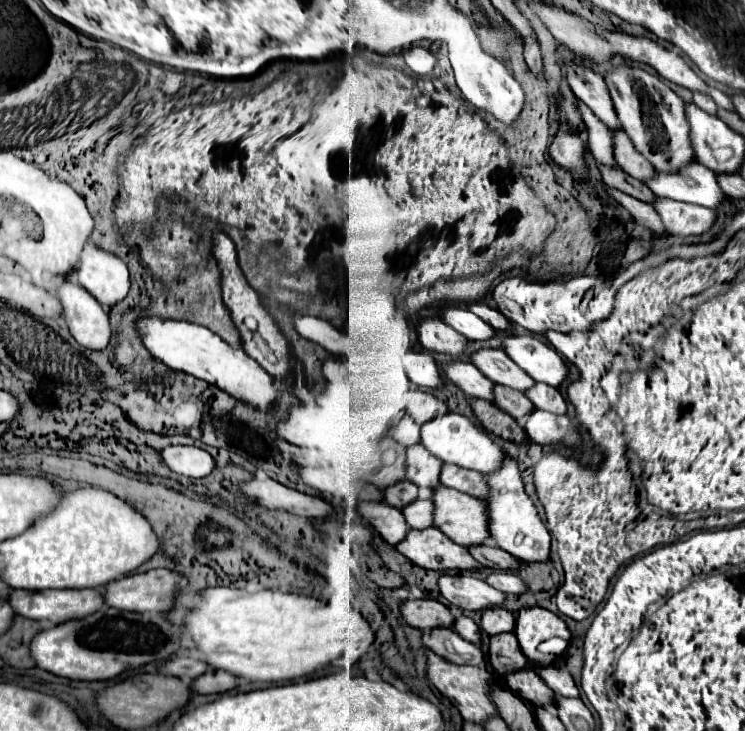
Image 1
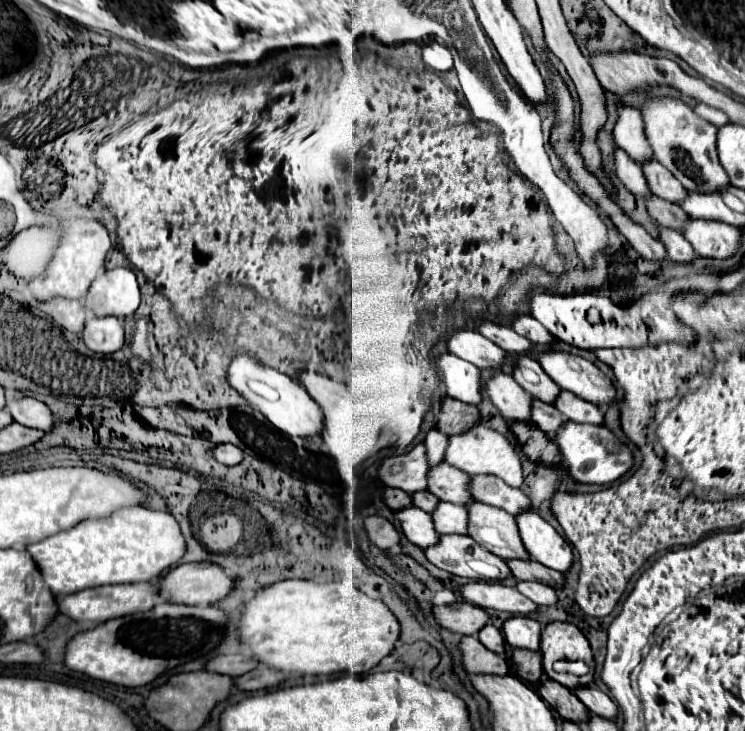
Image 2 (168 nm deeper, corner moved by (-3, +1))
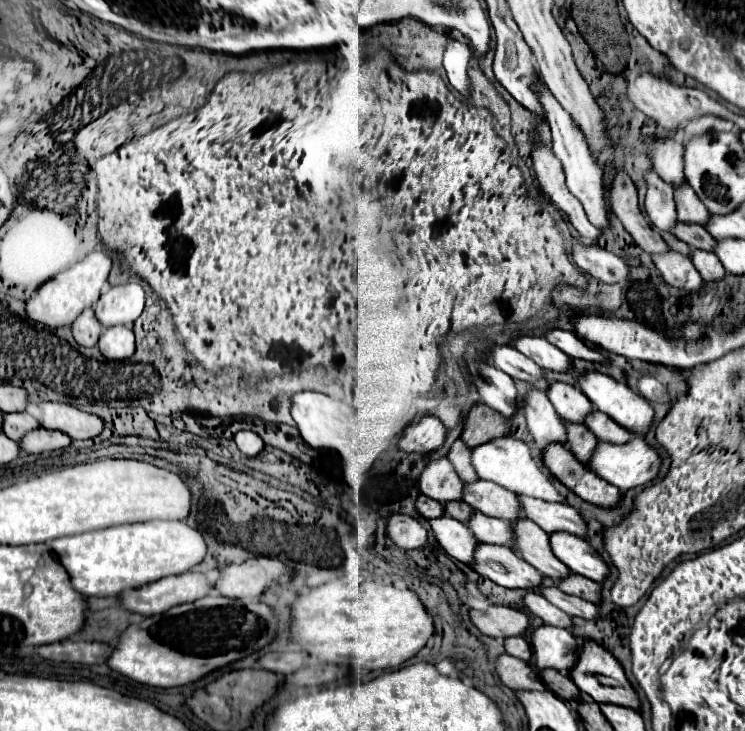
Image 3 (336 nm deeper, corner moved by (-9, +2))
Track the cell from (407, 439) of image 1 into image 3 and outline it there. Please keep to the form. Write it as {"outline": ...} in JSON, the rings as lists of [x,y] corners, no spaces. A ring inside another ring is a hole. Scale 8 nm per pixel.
{"outline":[[[460,438],[454,440],[454,444],[448,452],[448,460],[452,462],[452,466],[460,478],[464,476],[464,480],[478,480],[472,464],[470,464],[470,448]]]}

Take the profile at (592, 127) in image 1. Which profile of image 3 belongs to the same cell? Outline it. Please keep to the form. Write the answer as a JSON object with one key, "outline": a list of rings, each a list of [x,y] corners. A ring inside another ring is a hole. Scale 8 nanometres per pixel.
{"outline":[[[648,170],[644,174],[648,192],[646,192],[646,212],[652,220],[652,224],[660,230],[670,232],[672,224],[678,222],[676,218],[676,208],[674,208],[674,196],[672,196],[672,186],[664,182],[656,172]]]}

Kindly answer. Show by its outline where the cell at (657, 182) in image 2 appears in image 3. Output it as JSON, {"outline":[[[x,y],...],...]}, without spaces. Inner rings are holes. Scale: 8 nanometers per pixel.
{"outline":[[[684,182],[674,186],[674,200],[676,200],[678,220],[696,222],[696,224],[704,224],[704,220],[708,220],[710,212],[704,208],[704,204],[696,196],[696,192],[690,188],[690,184]]]}

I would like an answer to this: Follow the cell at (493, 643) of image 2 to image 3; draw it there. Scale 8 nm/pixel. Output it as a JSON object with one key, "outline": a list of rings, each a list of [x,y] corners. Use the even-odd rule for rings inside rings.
{"outline":[[[508,636],[508,638],[504,638],[504,648],[506,648],[506,654],[516,656],[516,658],[520,658],[524,662],[530,662],[530,658],[532,658],[530,644],[522,636]]]}

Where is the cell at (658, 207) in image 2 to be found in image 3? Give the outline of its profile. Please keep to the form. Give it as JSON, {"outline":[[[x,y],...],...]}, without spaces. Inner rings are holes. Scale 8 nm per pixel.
{"outline":[[[678,222],[672,228],[672,234],[680,240],[684,240],[688,246],[692,248],[702,248],[702,250],[712,250],[714,238],[708,236],[706,228],[700,224],[686,224],[686,222]]]}

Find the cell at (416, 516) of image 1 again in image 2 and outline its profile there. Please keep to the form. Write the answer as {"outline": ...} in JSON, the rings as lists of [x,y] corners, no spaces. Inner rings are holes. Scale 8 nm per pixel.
{"outline":[[[438,503],[438,511],[432,513],[434,525],[440,535],[468,535],[468,513],[454,503]]]}

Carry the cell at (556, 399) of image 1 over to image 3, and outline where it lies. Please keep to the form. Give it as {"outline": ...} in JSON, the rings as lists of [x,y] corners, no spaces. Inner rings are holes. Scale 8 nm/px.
{"outline":[[[594,410],[590,414],[590,418],[584,420],[584,424],[594,432],[594,436],[598,440],[604,440],[604,442],[612,442],[612,444],[624,444],[628,440],[634,438],[634,434],[626,428],[620,428],[620,424],[616,424],[610,416],[606,416],[604,412],[600,410]]]}

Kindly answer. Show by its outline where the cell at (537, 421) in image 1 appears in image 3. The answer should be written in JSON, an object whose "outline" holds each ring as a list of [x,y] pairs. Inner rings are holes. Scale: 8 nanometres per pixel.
{"outline":[[[634,436],[632,440],[628,440],[626,444],[610,444],[610,442],[598,442],[598,446],[594,448],[588,464],[586,464],[596,476],[600,476],[602,480],[610,482],[612,486],[620,488],[620,490],[628,490],[628,488],[636,488],[642,486],[646,482],[650,482],[652,478],[656,478],[658,468],[660,468],[660,456],[656,454],[654,448],[650,448],[642,436]]]}

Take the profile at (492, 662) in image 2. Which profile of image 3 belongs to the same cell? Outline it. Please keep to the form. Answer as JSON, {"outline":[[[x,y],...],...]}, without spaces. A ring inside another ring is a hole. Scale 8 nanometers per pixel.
{"outline":[[[508,654],[498,656],[496,676],[504,686],[512,690],[546,690],[544,682],[538,680],[538,672],[534,670],[534,666],[530,668],[520,658],[512,658]]]}

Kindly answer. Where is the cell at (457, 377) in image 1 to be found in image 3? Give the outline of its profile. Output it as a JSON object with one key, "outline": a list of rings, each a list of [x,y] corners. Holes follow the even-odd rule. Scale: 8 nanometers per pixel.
{"outline":[[[530,390],[522,400],[522,410],[526,416],[528,432],[540,450],[550,442],[564,444],[564,424],[544,392]]]}

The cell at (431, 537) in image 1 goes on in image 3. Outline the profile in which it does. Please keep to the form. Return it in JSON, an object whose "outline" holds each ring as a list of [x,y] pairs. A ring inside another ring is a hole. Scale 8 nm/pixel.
{"outline":[[[480,542],[474,550],[474,560],[468,566],[504,588],[528,590],[540,586],[542,580],[542,574],[536,568],[518,558],[510,548],[498,544]]]}

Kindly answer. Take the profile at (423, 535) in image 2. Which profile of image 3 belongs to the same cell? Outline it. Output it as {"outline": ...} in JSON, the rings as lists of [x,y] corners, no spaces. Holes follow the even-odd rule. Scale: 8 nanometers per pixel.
{"outline":[[[440,516],[440,518],[426,520],[426,524],[448,556],[464,564],[472,562],[472,552],[478,540],[472,536],[472,532],[462,522],[452,520],[450,516]]]}

